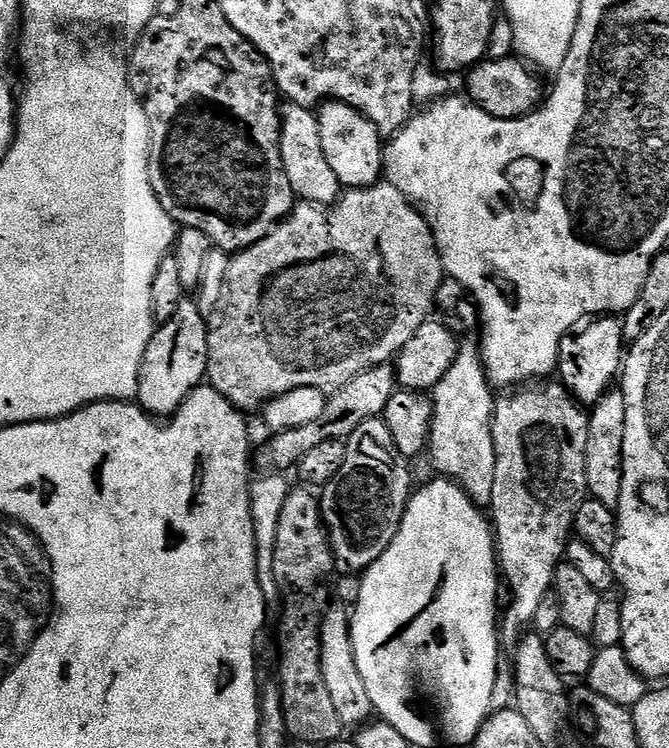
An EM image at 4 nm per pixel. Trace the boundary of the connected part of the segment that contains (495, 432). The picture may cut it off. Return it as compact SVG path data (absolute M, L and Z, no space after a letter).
M536 382L523 390L509 391L501 395L504 396L501 400L499 397L495 401L492 410L492 437L496 465L490 523L496 541L498 572L506 588L512 591L508 613L505 616L503 613L502 616L502 644L505 649L512 647L515 649L523 641L529 629L535 625L542 602L553 591L556 570L568 551L576 515L588 496L586 442L589 413L573 400L563 384L548 383L552 382Z

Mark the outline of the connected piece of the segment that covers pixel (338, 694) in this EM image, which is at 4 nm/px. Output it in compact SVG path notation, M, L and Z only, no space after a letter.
M333 603L324 613L324 624L320 627L320 657L322 658L322 678L326 681L326 690L334 701L334 711L344 723L345 729L356 730L373 719L374 709L370 702L370 693L366 691L366 682L362 682L362 670L358 670L358 662L354 654L352 641L352 617L349 609Z

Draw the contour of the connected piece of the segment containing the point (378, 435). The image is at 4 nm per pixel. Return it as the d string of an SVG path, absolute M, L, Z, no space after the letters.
M384 419L362 422L362 426L358 426L358 430L354 430L354 434L348 437L344 449L346 458L342 462L342 470L338 470L335 478L324 485L319 493L320 509L335 563L339 567L341 564L348 572L363 574L374 562L378 562L378 558L382 558L382 554L386 554L386 550L394 542L414 485L412 476L408 473L410 462L398 450L398 446L394 446L394 434L390 434Z

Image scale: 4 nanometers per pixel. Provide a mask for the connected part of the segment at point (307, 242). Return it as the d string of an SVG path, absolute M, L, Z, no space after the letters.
M377 182L368 188L349 188L334 204L309 204L300 202L293 207L285 220L273 228L266 238L254 242L254 246L235 253L228 261L228 286L226 307L219 317L220 325L208 333L208 374L207 383L222 398L226 398L238 411L245 414L259 413L268 401L299 388L317 388L326 394L337 392L346 382L358 378L366 370L379 364L389 363L414 338L418 326L422 326L433 315L436 308L436 295L446 279L444 264L440 260L440 251L436 248L436 239L423 216L393 184Z

